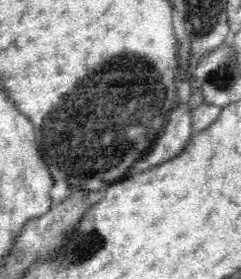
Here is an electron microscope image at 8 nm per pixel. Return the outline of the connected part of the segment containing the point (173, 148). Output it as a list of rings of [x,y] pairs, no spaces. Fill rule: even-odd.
[[[180,104],[170,112],[161,136],[147,152],[147,169],[159,167],[161,164],[176,158],[183,152],[190,136],[194,133],[191,122],[191,105]]]

